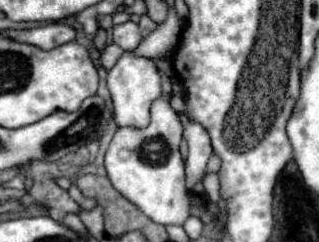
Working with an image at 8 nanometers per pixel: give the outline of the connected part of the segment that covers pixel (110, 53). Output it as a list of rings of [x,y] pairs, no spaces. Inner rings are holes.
[[[111,43],[111,47],[105,47],[105,49],[101,51],[101,63],[105,65],[105,69],[111,69],[111,67],[115,65],[115,61],[121,57],[121,53],[123,53],[123,49],[117,47],[115,43]]]

